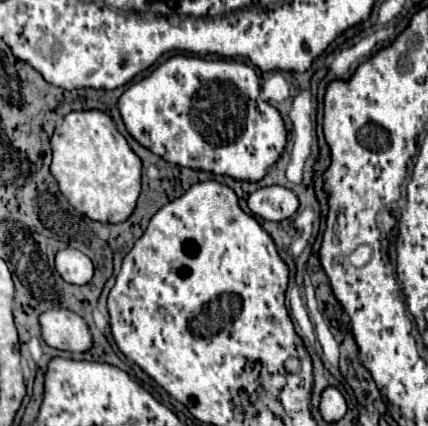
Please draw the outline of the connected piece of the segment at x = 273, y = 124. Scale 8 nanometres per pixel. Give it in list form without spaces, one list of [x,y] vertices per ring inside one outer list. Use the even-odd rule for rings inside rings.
[[[171,56],[119,98],[127,132],[171,164],[257,182],[283,154],[287,132],[279,112],[261,98],[255,70],[235,60]]]

